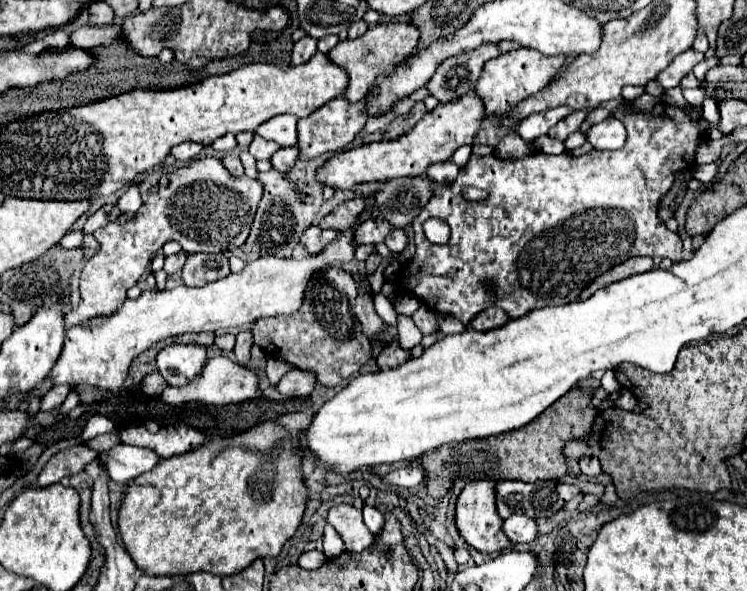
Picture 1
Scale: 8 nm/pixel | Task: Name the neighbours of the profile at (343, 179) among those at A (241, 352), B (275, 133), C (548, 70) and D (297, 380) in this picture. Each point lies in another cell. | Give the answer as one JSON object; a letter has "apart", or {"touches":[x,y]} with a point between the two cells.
{"A":"apart","B":"apart","C":{"touches":[481,101]},"D":"apart"}

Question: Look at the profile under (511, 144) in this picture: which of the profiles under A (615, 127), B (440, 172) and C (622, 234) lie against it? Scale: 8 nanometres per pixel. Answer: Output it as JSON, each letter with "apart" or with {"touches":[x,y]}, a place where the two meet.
{"A":"apart","B":"apart","C":{"touches":[511,158]}}

